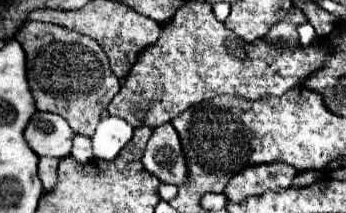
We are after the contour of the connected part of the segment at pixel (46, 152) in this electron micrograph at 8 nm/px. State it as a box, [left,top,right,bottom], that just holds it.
[26,112,74,158]

